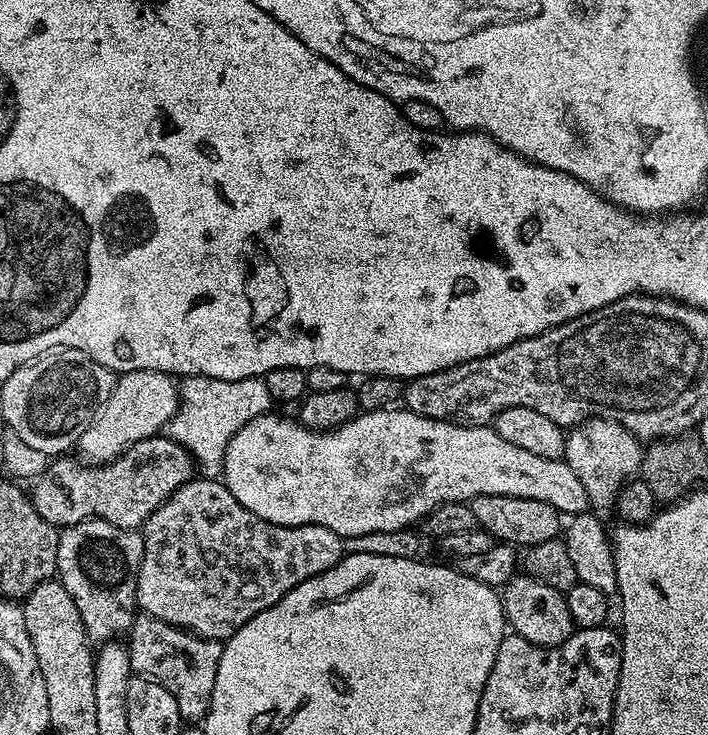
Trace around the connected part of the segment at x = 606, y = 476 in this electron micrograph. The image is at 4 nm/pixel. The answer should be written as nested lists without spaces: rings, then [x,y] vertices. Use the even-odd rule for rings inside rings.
[[[585,419],[583,424],[573,427],[567,433],[564,441],[564,460],[570,470],[578,474],[578,482],[582,482],[584,493],[588,495],[593,509],[613,507],[621,485],[639,473],[643,457],[644,448],[641,441],[617,420]]]

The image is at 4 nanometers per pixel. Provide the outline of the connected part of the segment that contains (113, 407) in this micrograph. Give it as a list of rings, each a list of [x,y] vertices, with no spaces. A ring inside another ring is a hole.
[[[154,370],[123,373],[113,386],[110,398],[106,398],[106,402],[96,411],[90,426],[86,426],[80,435],[79,459],[88,466],[111,464],[130,446],[134,446],[134,442],[142,442],[167,429],[180,402],[177,381],[169,373]]]

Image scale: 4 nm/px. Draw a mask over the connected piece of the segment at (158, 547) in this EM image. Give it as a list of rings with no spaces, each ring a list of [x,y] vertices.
[[[203,478],[189,480],[166,503],[160,504],[158,510],[154,510],[154,514],[150,514],[150,518],[145,522],[142,535],[144,537],[144,557],[138,574],[138,590],[136,591],[139,611],[167,624],[174,624],[177,628],[194,632],[206,640],[221,642],[231,638],[240,627],[246,622],[250,622],[250,618],[254,618],[254,614],[274,606],[274,602],[278,602],[294,586],[333,568],[346,554],[345,541],[338,534],[334,534],[334,530],[326,530],[326,526],[317,524],[275,524],[269,520],[263,520],[258,518],[258,514],[246,510],[246,506],[242,506],[238,502],[238,498],[234,498],[234,494],[230,494],[230,490],[223,482]]]

